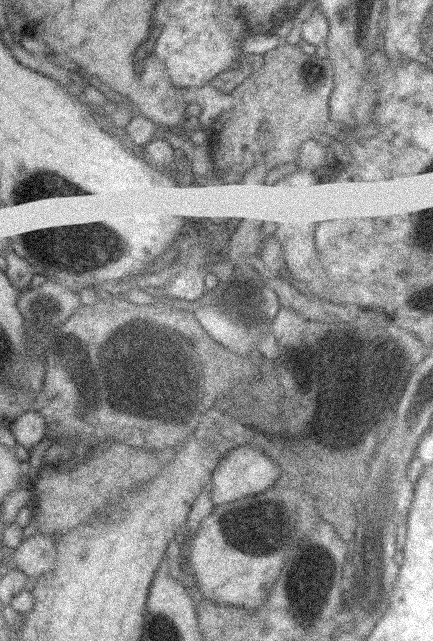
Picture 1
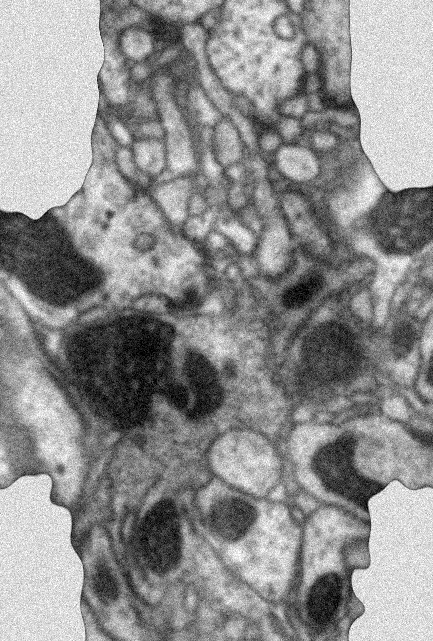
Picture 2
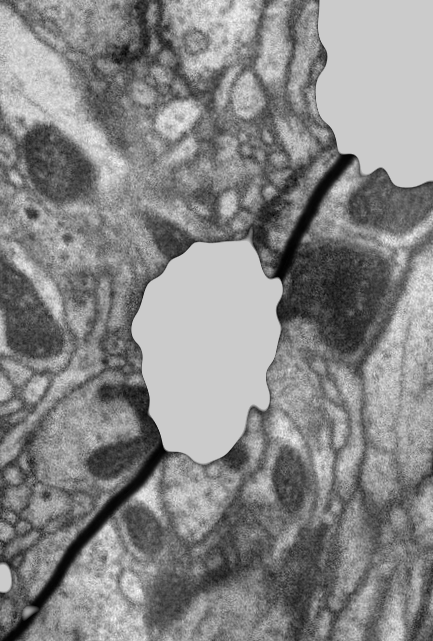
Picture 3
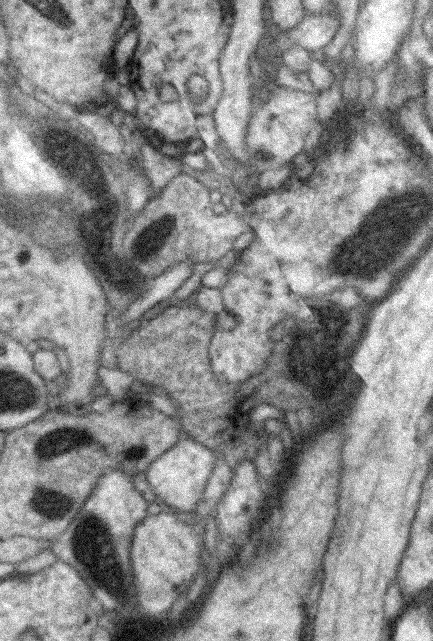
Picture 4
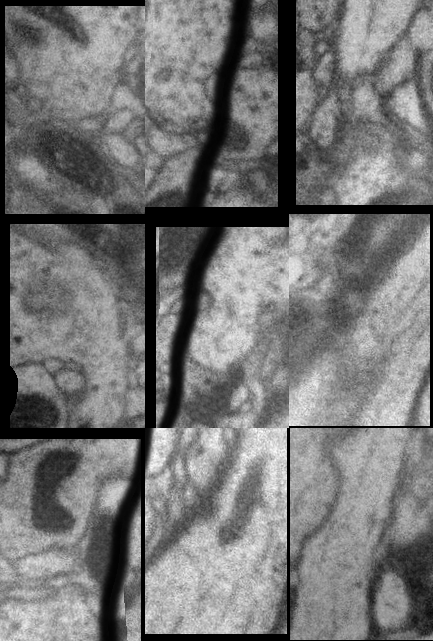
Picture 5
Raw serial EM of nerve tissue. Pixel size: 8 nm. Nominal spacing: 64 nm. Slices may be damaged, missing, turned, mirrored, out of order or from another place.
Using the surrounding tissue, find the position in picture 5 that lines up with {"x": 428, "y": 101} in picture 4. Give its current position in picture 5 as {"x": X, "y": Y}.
{"x": 428, "y": 86}

